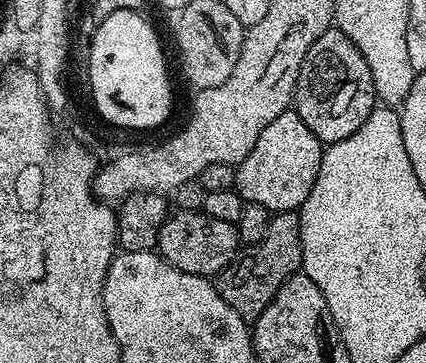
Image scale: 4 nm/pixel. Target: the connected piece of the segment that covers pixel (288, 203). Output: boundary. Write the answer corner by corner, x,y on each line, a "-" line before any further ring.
296,110
284,111
267,125
267,129
263,129
263,133
259,133
259,141
251,145
251,153
236,164
235,189
246,204
263,206
269,213
297,211
303,201
307,201
315,177
319,177
322,150
321,140
307,129
307,125
303,125

